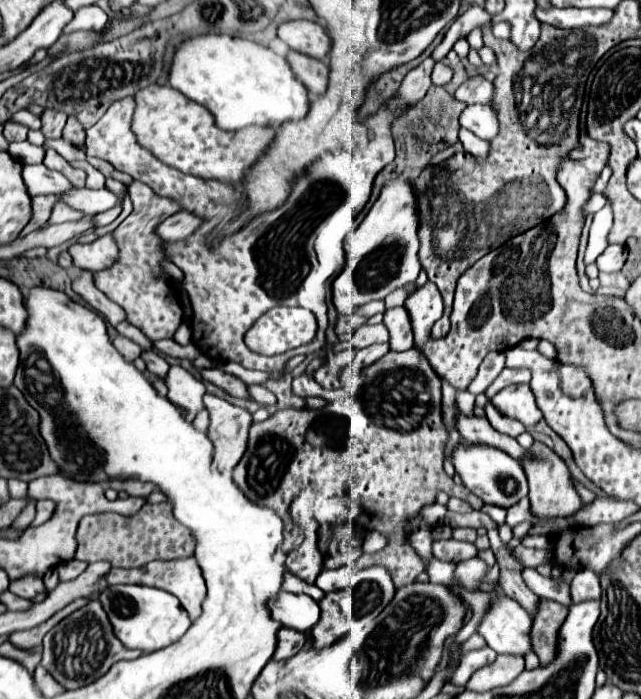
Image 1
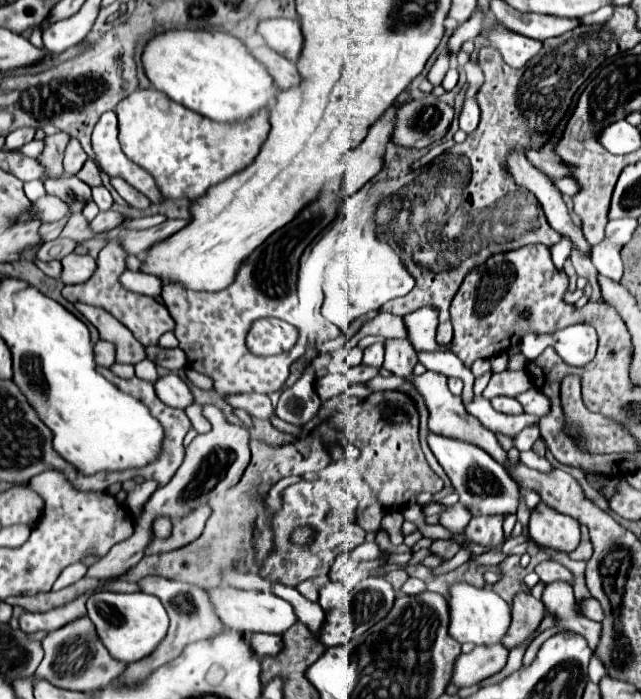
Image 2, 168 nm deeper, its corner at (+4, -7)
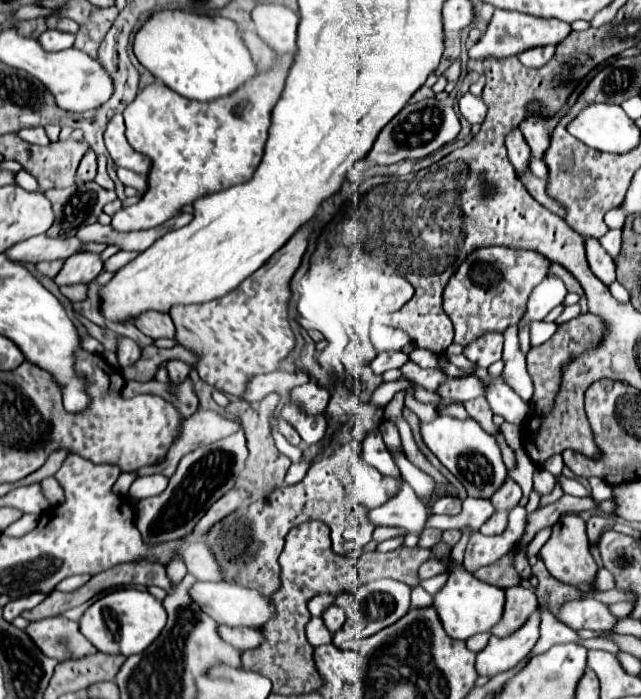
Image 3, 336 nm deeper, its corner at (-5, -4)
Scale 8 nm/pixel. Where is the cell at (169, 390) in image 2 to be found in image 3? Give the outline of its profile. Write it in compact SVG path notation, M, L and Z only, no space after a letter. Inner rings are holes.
M168 361L166 369L168 369L168 375L170 375L170 381L176 383L176 385L182 383L188 377L188 371L190 371L190 367L182 361Z

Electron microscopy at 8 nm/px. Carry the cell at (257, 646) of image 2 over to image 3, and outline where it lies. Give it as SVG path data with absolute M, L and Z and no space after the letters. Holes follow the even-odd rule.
M220 625L218 633L222 633L222 639L226 639L226 643L230 643L230 645L242 649L242 651L256 649L258 645L262 645L266 641L258 629L250 629L250 627Z

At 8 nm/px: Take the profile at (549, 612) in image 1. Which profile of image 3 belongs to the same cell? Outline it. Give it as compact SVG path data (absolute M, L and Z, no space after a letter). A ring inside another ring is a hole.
M508 587L506 589L506 609L502 615L502 623L498 623L492 629L492 635L496 637L508 637L510 633L518 631L530 615L538 609L538 597L532 589L526 587Z

